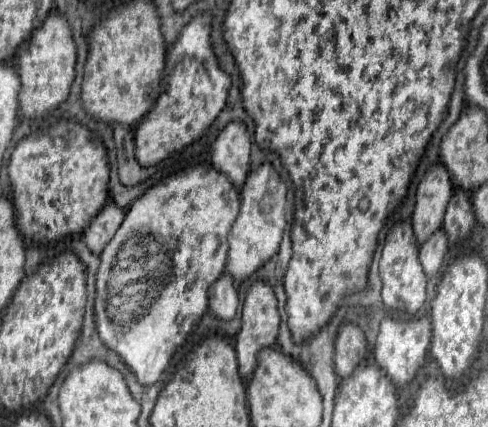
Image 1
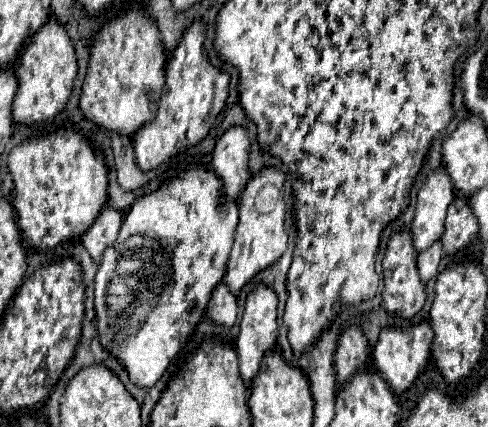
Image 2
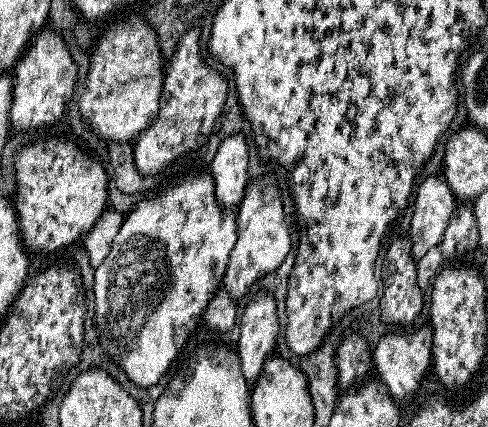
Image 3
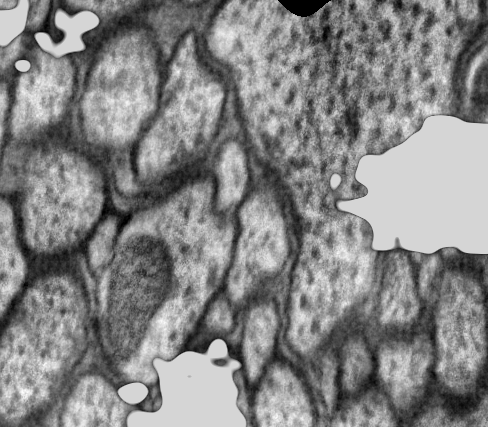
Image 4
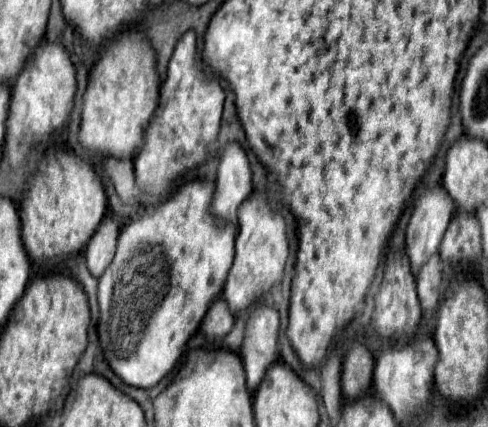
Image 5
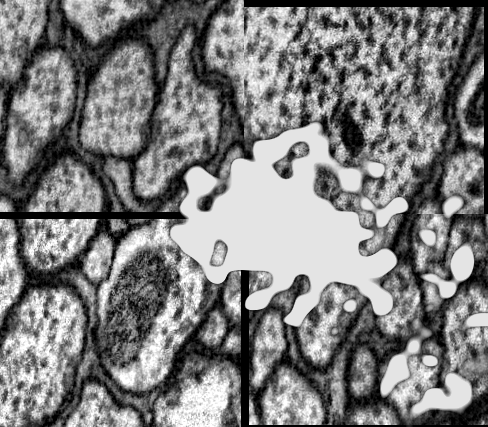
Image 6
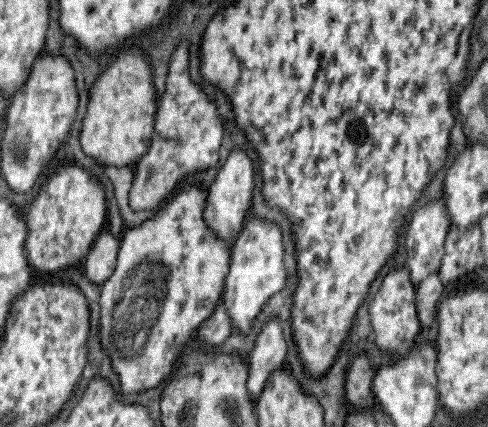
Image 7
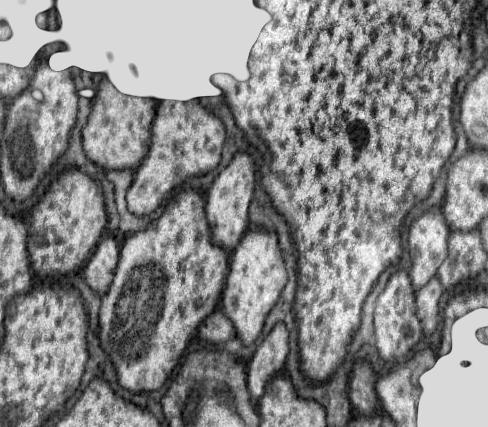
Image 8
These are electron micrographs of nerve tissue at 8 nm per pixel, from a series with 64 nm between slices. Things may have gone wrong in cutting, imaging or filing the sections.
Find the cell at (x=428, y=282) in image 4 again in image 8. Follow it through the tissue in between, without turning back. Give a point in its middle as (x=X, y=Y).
(x=428, y=299)

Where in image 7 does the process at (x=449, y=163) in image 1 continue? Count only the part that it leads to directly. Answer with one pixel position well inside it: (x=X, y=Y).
(x=472, y=187)

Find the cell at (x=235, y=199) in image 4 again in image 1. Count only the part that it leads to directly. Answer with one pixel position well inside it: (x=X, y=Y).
(x=231, y=151)

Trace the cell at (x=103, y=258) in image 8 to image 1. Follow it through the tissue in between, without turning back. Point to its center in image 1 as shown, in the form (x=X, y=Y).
(x=104, y=228)

